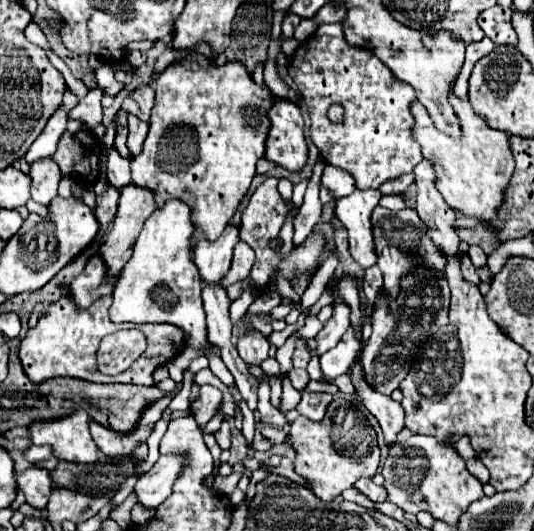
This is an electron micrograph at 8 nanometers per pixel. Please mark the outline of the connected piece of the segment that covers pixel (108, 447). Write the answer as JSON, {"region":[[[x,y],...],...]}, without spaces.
{"region":[[[90,422],[92,438],[94,438],[96,446],[100,448],[100,452],[104,452],[106,456],[130,456],[132,448],[138,442],[148,438],[150,430],[152,430],[152,426],[134,428],[130,432],[116,432],[116,430],[110,430],[98,422]]]}

